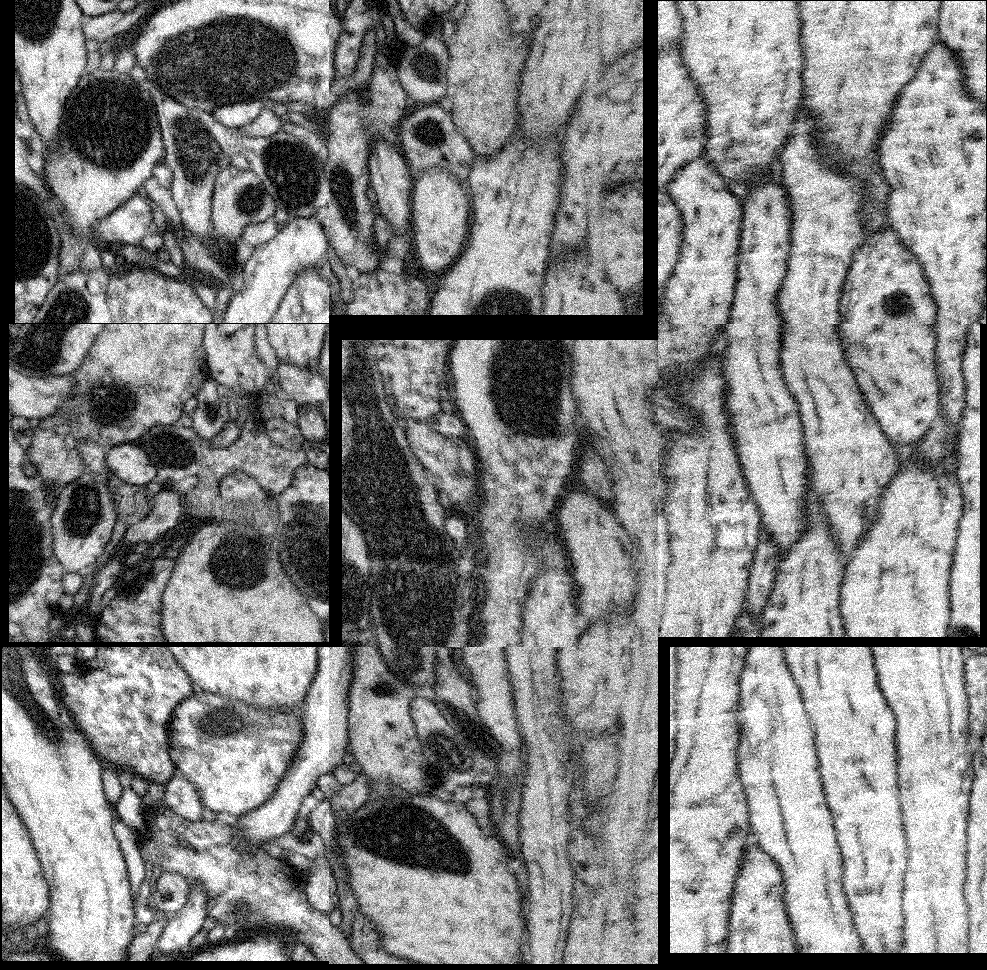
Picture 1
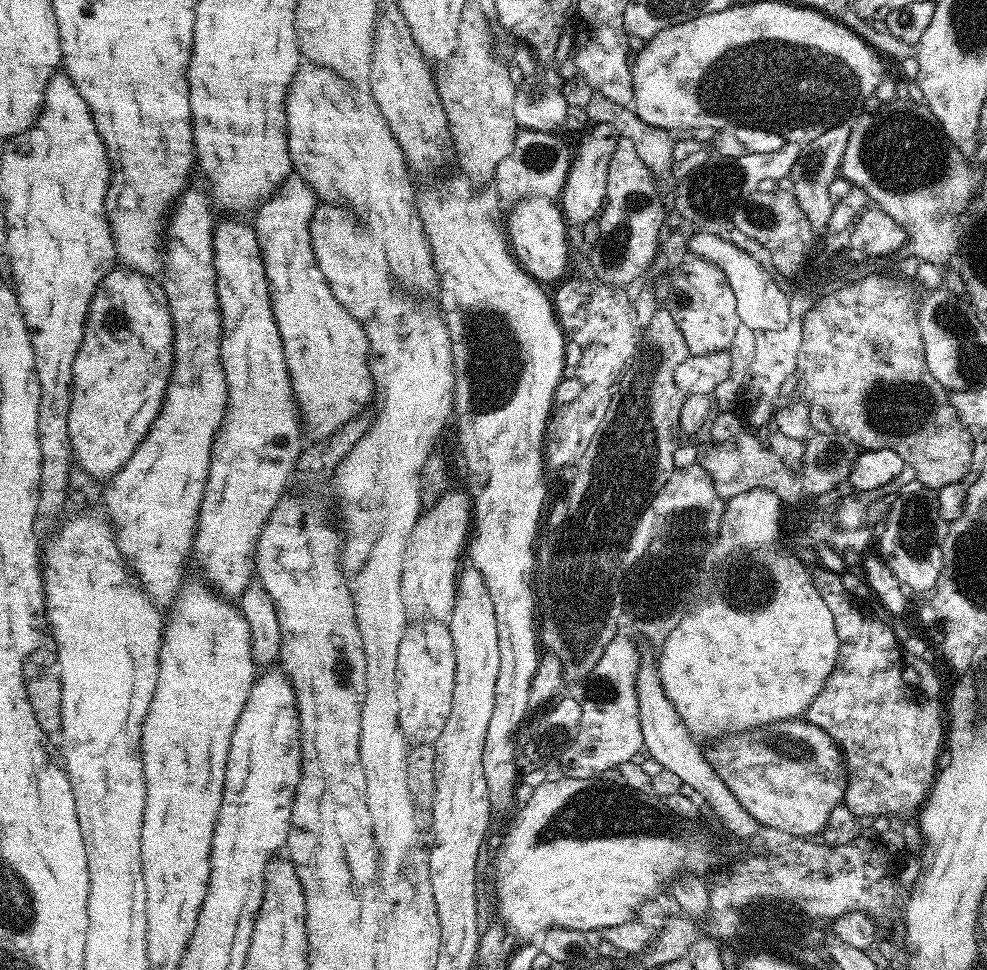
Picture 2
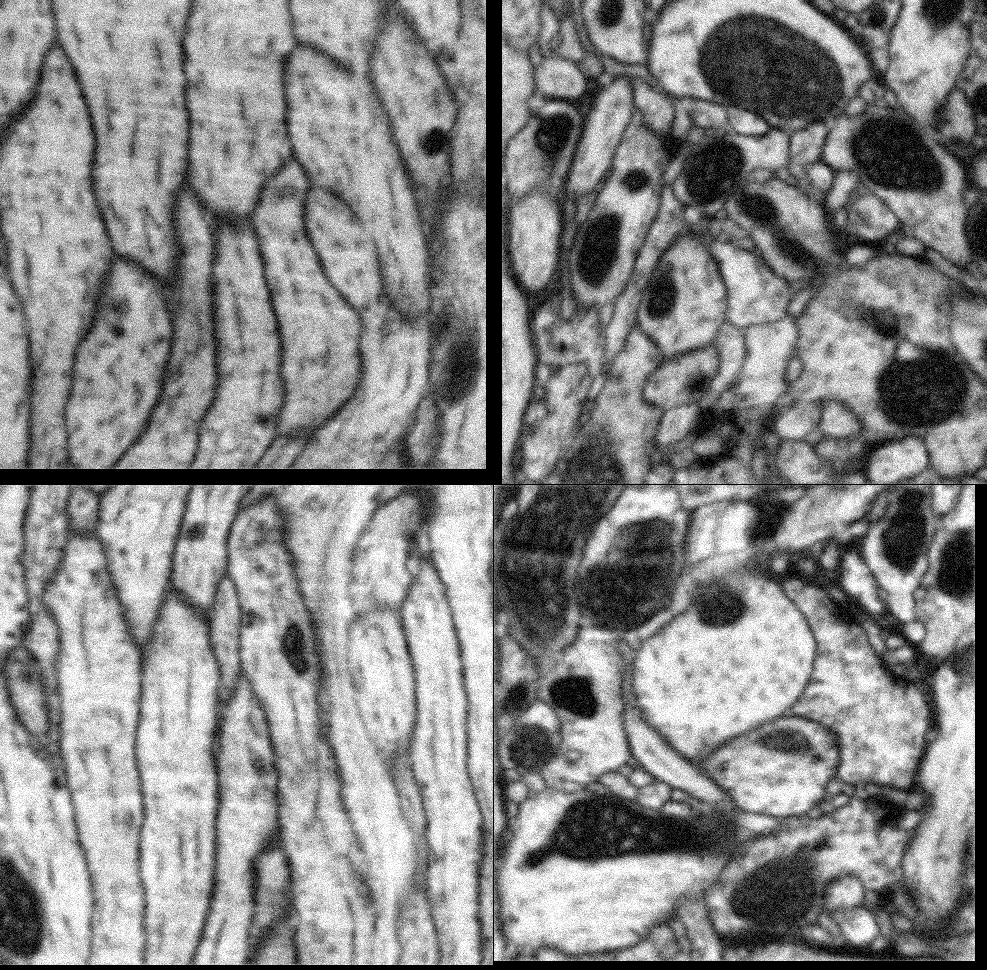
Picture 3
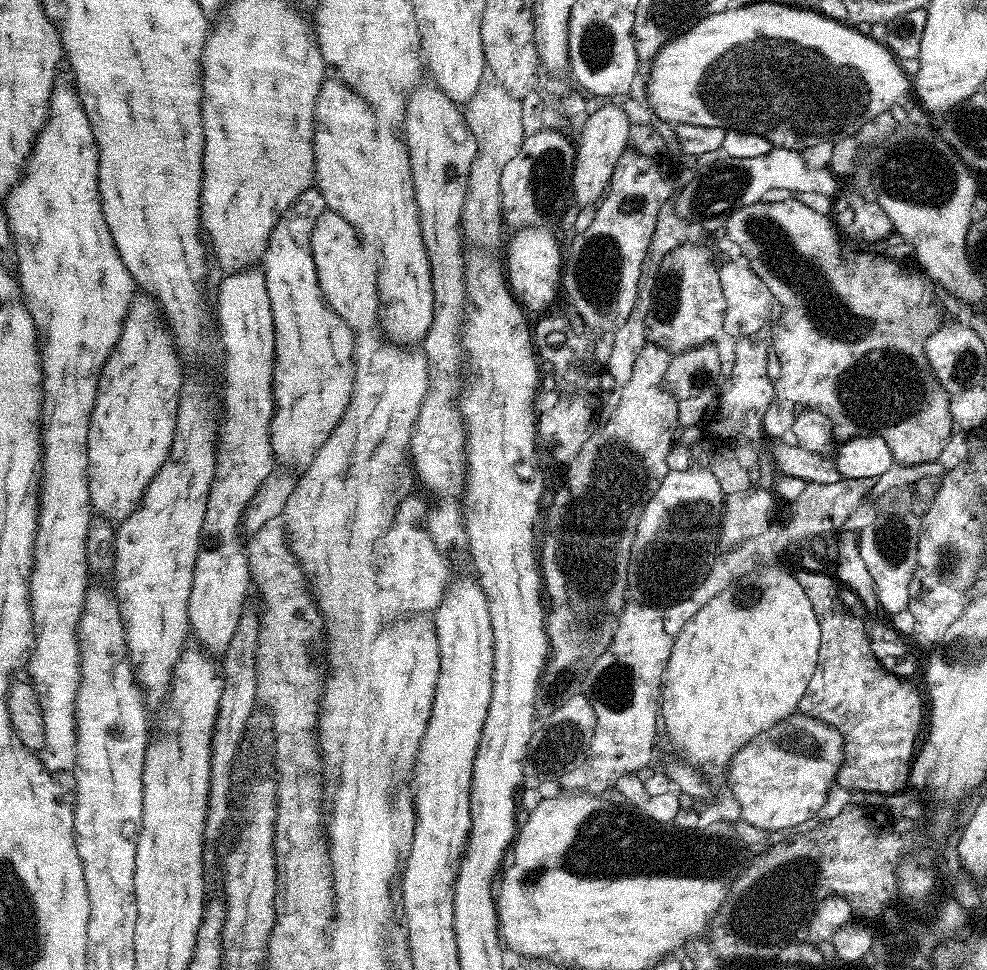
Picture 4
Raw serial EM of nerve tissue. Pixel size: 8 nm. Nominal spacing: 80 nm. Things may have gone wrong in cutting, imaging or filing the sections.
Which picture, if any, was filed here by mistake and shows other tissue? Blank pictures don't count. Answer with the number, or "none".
none

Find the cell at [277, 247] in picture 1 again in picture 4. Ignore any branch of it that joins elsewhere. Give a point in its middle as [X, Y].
[748, 303]

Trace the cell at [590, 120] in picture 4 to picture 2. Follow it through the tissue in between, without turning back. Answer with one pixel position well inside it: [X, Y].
[580, 198]

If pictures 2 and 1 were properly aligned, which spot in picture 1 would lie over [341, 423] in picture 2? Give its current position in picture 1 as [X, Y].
[669, 399]

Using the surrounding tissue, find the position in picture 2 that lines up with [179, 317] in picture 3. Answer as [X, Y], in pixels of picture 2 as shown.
[183, 335]

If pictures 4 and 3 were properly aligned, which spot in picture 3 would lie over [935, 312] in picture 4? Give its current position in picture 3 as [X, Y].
[963, 303]

